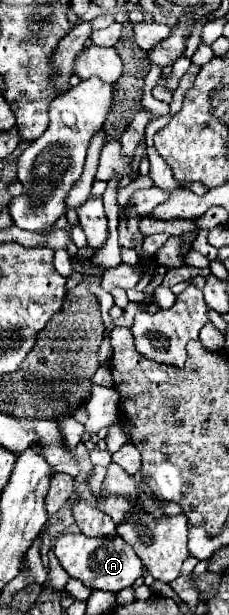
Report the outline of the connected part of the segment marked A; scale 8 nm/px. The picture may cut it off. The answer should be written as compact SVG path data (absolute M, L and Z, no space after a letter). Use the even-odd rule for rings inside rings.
M80 532L78 534L62 534L54 544L54 554L60 560L62 568L72 576L84 582L88 588L100 588L110 592L120 592L122 588L130 586L136 578L142 576L142 562L134 554L134 550L122 540L122 538L110 538L110 540L98 540L98 538L86 538Z

